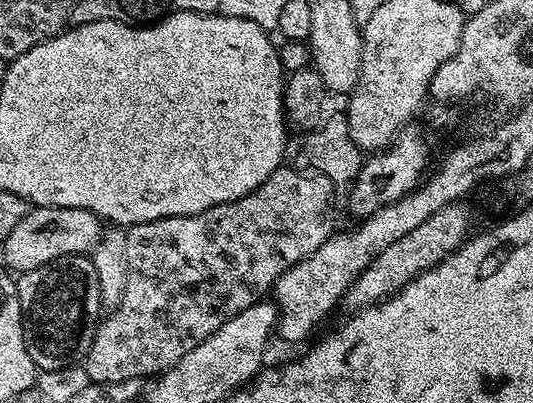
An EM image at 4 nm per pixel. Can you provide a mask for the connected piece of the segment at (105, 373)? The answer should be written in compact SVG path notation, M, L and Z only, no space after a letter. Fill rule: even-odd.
M281 166L277 168L274 174L270 174L270 178L266 178L266 182L262 182L262 186L258 186L253 192L238 198L234 202L210 206L210 210L202 210L198 214L190 214L189 216L171 216L170 218L158 218L150 222L133 224L124 232L124 264L128 267L124 293L119 306L115 310L109 311L97 323L94 338L82 357L82 366L86 370L91 383L113 384L127 380L155 378L167 368L173 368L178 361L186 358L186 354L190 354L190 350L194 350L194 346L198 346L206 338L210 338L210 334L214 330L218 330L218 326L222 326L230 318L242 314L242 310L261 303L267 297L264 295L267 292L269 295L273 291L276 279L287 268L292 268L310 254L314 254L314 250L318 250L318 246L322 246L322 242L328 240L334 231L332 216L328 213L328 203L332 200L332 192L334 193L334 186L330 182L330 178L309 174L296 166L291 167Z

